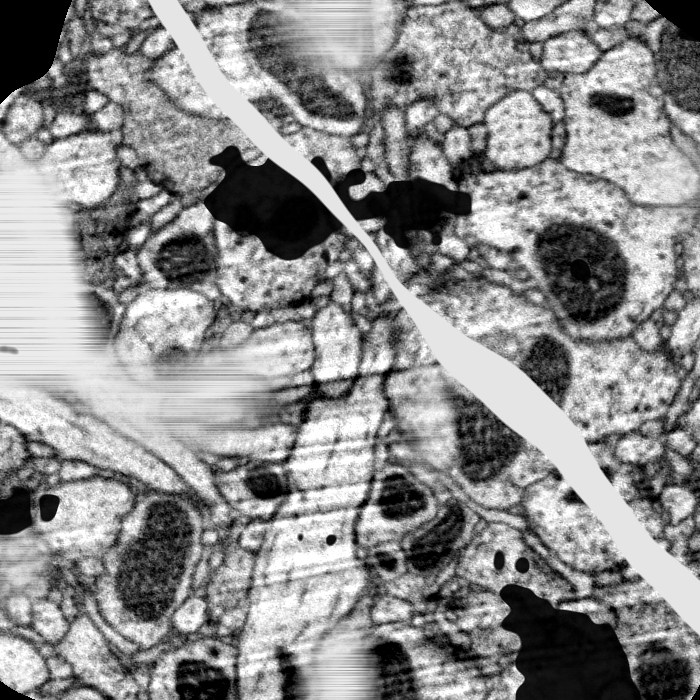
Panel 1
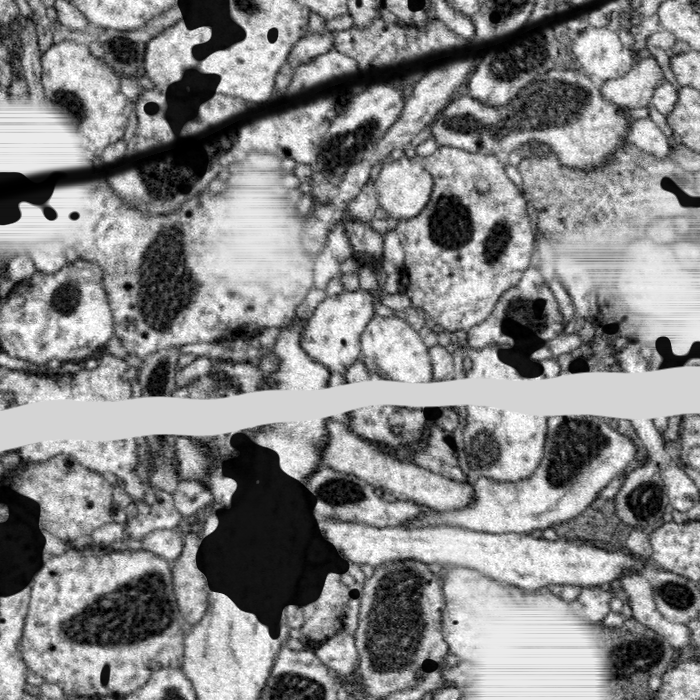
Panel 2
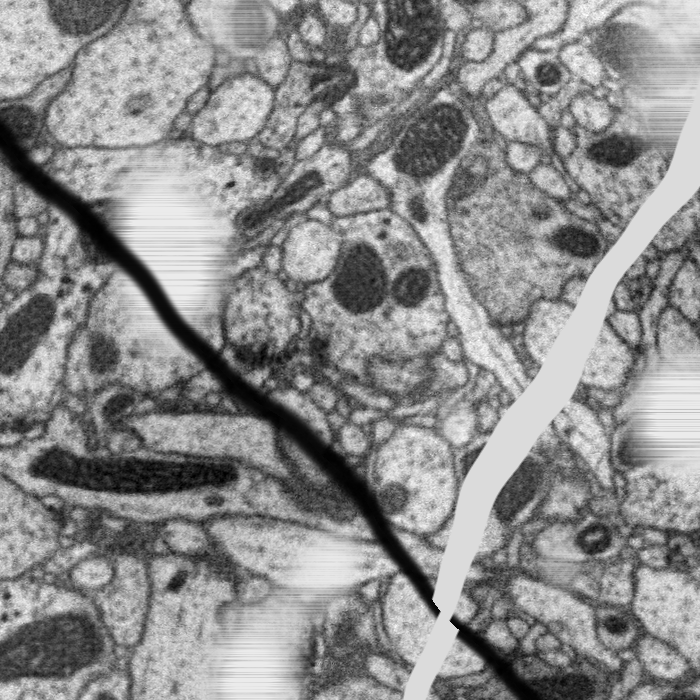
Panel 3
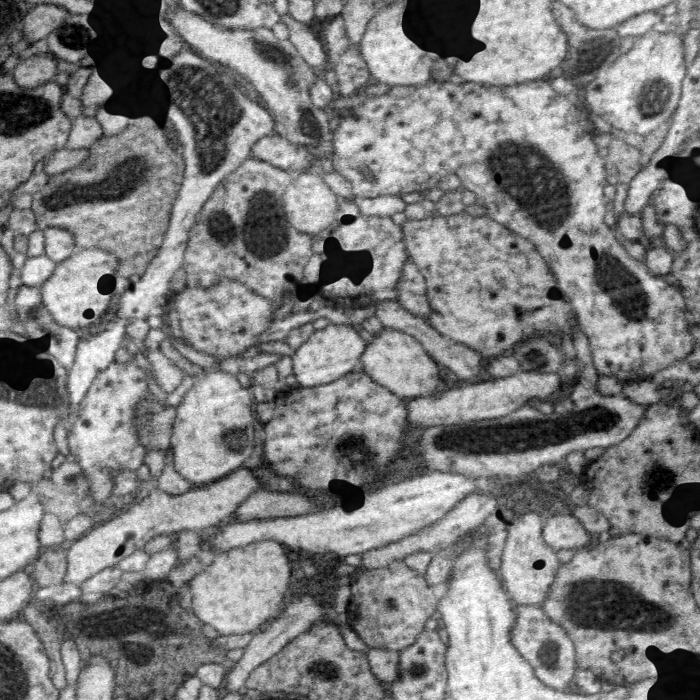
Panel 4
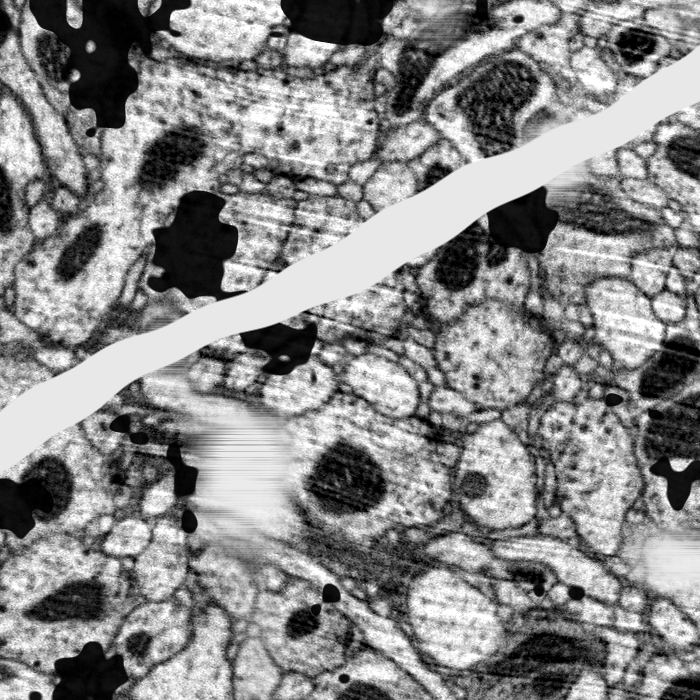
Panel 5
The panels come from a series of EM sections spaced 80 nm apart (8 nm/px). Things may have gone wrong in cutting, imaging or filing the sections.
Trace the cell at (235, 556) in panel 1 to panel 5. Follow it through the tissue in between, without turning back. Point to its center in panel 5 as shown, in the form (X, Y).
(304, 632)

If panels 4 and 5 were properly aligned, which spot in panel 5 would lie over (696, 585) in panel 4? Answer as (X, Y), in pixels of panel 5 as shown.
(1, 580)

